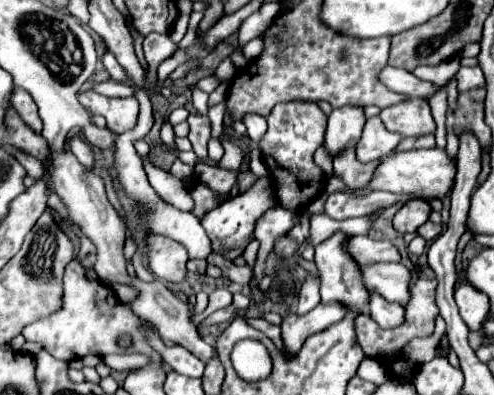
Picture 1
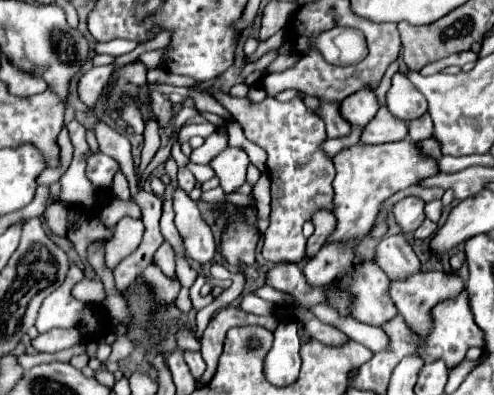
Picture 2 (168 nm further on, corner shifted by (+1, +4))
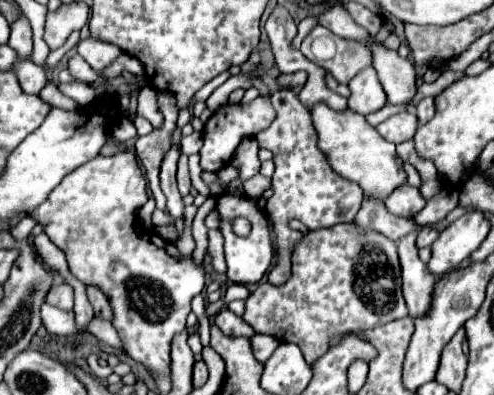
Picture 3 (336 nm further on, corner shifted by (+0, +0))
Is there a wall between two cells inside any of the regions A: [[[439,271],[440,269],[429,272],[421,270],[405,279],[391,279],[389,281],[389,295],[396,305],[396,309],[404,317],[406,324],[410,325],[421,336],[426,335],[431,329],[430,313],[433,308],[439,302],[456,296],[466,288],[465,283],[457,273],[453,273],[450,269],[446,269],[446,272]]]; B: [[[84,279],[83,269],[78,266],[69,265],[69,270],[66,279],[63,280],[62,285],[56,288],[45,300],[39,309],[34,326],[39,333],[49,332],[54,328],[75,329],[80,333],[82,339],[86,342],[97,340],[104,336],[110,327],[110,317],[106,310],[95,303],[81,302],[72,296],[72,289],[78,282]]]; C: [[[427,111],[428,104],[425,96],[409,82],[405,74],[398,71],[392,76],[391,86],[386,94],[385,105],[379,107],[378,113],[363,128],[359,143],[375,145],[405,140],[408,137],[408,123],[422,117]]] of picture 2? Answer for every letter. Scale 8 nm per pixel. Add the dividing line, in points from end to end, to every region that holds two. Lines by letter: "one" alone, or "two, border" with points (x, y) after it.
A: one
B: one
C: two, border (386, 104), (387, 109), (395, 117), (407, 123)

